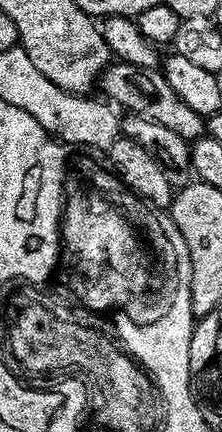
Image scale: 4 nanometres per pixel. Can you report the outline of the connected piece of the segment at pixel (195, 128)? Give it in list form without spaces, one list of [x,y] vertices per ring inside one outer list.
[[[116,60],[103,70],[101,74],[102,85],[104,91],[107,92],[105,97],[108,102],[114,103],[116,106],[124,105],[127,111],[132,114],[153,118],[157,123],[169,127],[171,131],[177,131],[177,135],[181,135],[188,143],[194,143],[204,136],[204,115],[193,110],[177,95],[167,82],[165,73],[158,68],[146,69],[128,61]]]

